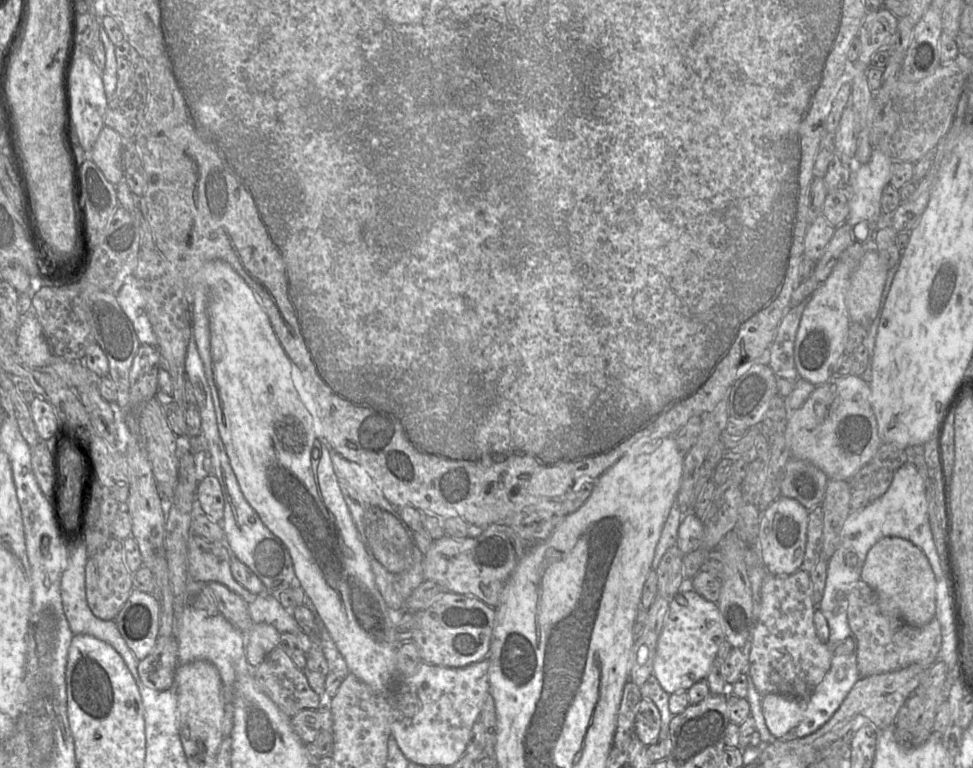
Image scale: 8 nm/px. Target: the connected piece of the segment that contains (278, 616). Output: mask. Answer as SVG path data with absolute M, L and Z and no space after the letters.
M267 592L257 595L252 603L248 604L249 614L254 624L266 623L274 626L279 633L298 633L299 624L292 616L293 610L286 610L276 596Z

